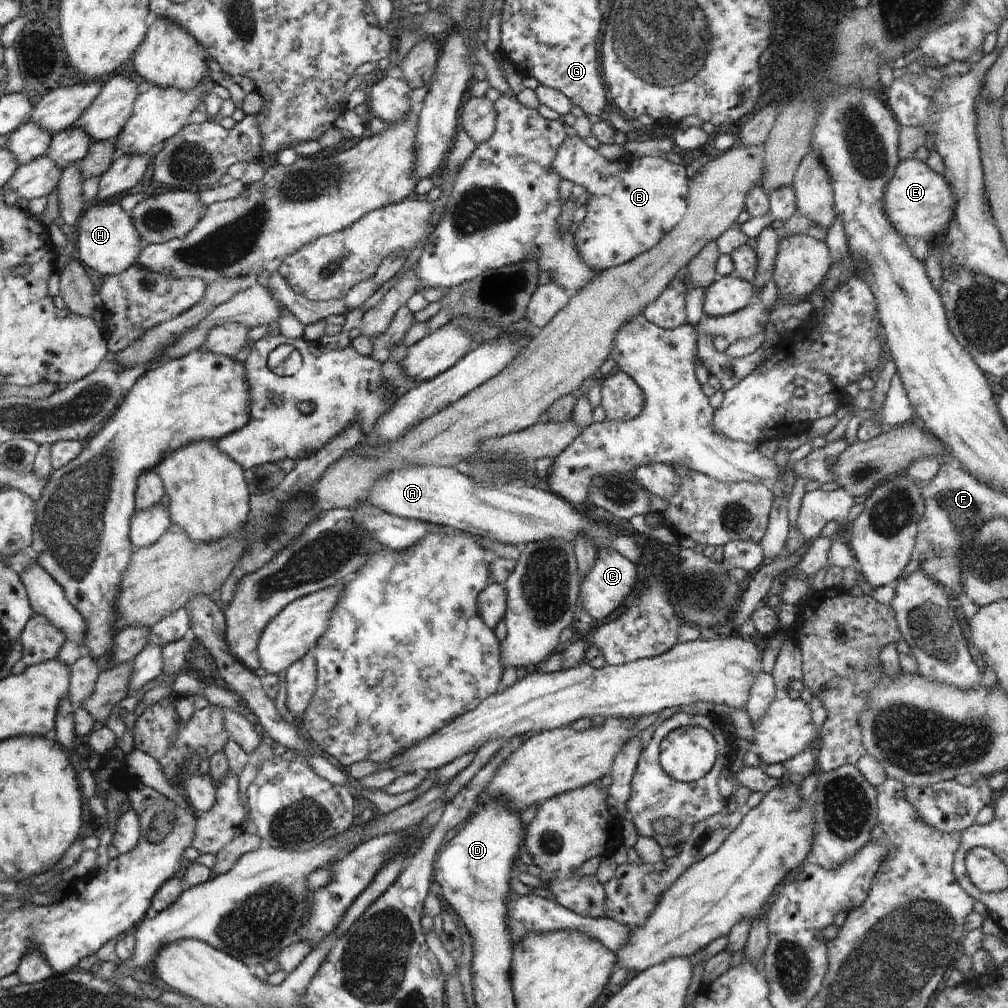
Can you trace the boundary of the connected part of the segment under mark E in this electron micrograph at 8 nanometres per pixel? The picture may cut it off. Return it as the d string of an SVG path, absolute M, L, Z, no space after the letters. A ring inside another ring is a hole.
M918 159L901 160L897 164L892 180L884 189L883 211L887 214L894 230L897 230L902 237L909 234L924 239L930 235L941 235L953 217L955 198L947 180Z

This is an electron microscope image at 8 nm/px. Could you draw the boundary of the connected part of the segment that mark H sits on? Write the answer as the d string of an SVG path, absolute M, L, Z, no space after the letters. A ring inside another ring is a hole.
M118 203L88 206L82 217L73 218L76 232L78 258L92 270L98 270L102 276L112 276L124 272L136 264L140 235L135 229L130 212L125 211Z

